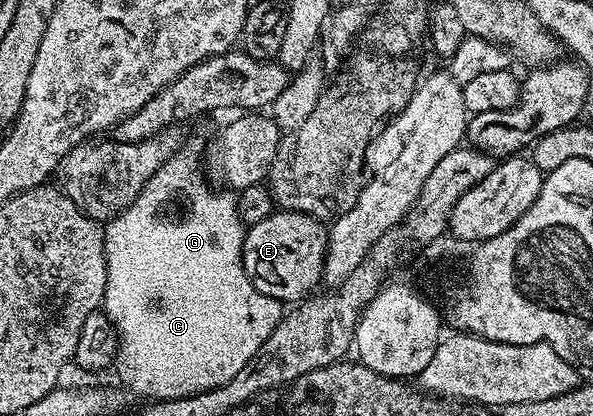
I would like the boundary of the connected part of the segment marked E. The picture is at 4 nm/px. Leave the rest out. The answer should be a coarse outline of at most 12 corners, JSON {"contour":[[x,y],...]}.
{"contour":[[276,209],[246,227],[243,269],[298,304],[320,285],[328,227]]}

